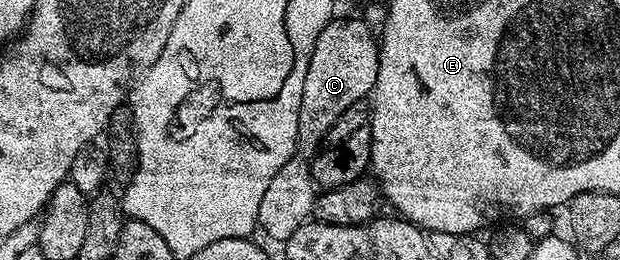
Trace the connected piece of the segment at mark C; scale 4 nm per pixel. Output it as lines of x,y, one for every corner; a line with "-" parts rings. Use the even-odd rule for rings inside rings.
336,17
323,27
311,53
310,65
307,66
302,105
299,106
298,113
296,153
290,162
304,163
304,171
311,167
311,161
327,140
330,126
334,125
350,105
355,101
365,100
376,87
379,60
379,42
373,28
363,18

